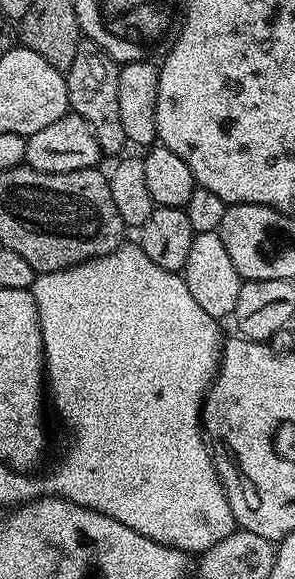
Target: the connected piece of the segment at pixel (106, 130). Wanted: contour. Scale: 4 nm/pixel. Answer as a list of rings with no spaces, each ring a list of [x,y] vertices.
[[[80,39],[77,54],[73,57],[73,66],[65,73],[67,93],[71,103],[70,111],[89,122],[93,138],[97,138],[100,153],[118,157],[128,147],[125,138],[125,125],[121,122],[121,105],[117,95],[120,65],[109,54],[105,54],[92,40]]]

